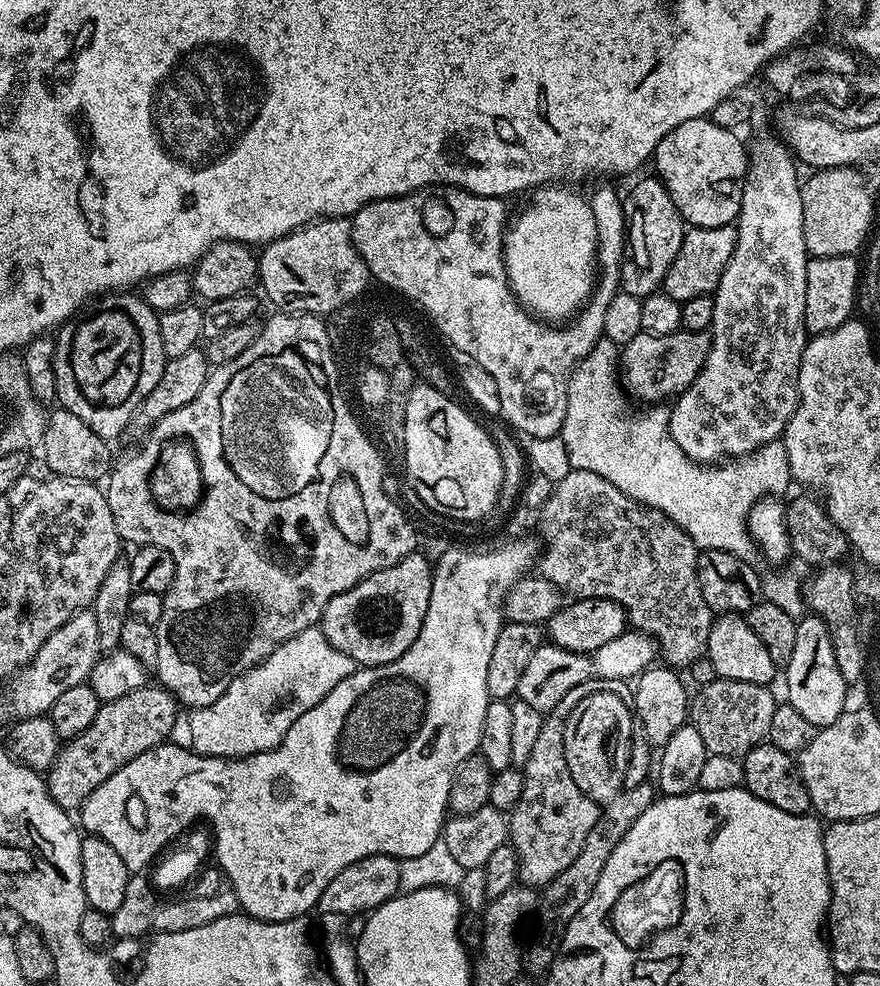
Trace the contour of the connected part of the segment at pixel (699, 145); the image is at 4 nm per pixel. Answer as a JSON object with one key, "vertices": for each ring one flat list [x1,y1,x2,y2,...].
{"vertices":[[710,118,682,122,658,142,654,153,655,175,666,186,680,216,693,228,717,228,732,224,740,215,748,150,736,132,718,126]]}

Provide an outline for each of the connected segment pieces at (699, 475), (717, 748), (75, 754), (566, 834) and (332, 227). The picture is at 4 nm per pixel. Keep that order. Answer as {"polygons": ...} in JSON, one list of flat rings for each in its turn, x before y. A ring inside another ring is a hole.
{"polygons":[[[601,338,572,371,568,383,566,398,566,414,558,435,565,443,569,454,571,469,590,470,590,474,598,474,598,478,606,478,606,482,614,482,622,494,631,500,645,504,648,508,657,508,666,518,670,518,700,550,726,550,746,563,757,563,758,549,748,533,748,515,758,501,766,496,779,497,780,492,793,483,790,462,786,458,786,450,780,440,762,446,748,456,733,458,719,466,698,464,691,460,674,442,668,425,669,409,664,406,648,406,637,416,628,413,629,397,622,387,622,356,618,345,613,340]],[[719,678,701,687,690,700,690,722,702,734,707,755,743,758,754,746,765,743,768,739,770,721,774,718,774,710,778,703,777,697,772,697,772,690,771,687,754,682,738,682]],[[145,686,122,694,122,698,101,703,98,718,78,734,78,738,67,741,61,747,56,761,46,773,48,793,52,800,65,812,72,814,79,810,106,778,110,778,126,762,146,754,146,750,157,748,168,740,170,726,178,714,178,701,172,693,159,686]],[[593,678,582,682,582,686,574,686,574,690,566,693,566,698,554,706,544,716,542,731,530,758,522,765,524,773,524,789,522,798,508,820,508,835,512,849,518,854,520,863,520,880,529,886,546,886,558,874,578,858,582,846,586,842,586,834,594,830,594,822,598,822,601,805,591,801,581,790,578,790,570,771,567,770,566,754,563,753,563,738,568,716,578,706,580,700,587,698,592,692,627,693,630,684,627,680,602,680]],[[325,218,263,245,258,256,258,284,259,287,264,287,269,302,280,307,277,309,288,314,324,318,343,304,359,301,363,297,360,295,363,294,364,287,370,284,370,273,352,241,351,223,344,218]]]}

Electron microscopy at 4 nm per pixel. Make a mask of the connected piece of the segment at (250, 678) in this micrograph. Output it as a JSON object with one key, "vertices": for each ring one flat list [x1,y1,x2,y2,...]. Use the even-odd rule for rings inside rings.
{"vertices":[[317,626,302,630,294,638,282,642,282,646,275,648,249,672,232,680,226,694,222,694,218,702,208,708,198,708,187,713,194,737,191,749,199,756,221,756,227,760,268,752,280,745,282,738,286,738,286,730,290,730,290,726,294,726,294,722,298,722,298,718,302,718,306,710,318,706,318,702,322,702,322,698,326,698,326,694,330,694,330,690,338,686,338,682,350,678,357,670,358,666,354,658,350,658,350,654,342,654,342,650,334,650,334,646,330,646,323,628]]}

